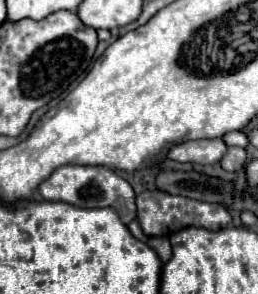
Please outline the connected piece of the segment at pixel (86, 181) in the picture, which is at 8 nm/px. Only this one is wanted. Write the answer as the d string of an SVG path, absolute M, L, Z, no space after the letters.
M65 165L53 171L53 175L41 183L39 195L47 201L63 201L75 207L111 207L119 213L121 221L129 225L135 215L135 193L133 187L107 167L85 167L85 165Z

